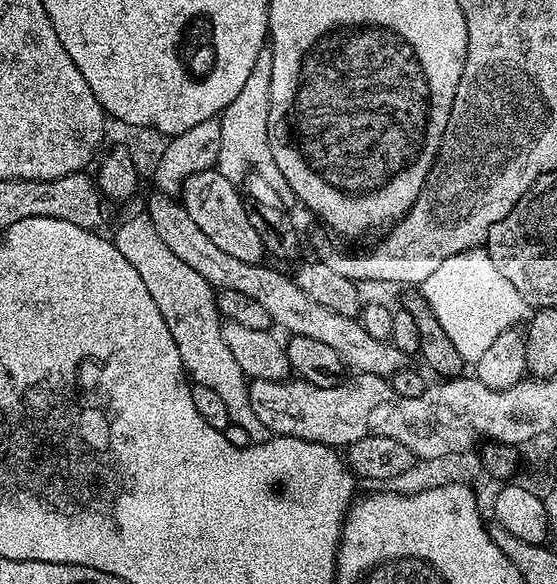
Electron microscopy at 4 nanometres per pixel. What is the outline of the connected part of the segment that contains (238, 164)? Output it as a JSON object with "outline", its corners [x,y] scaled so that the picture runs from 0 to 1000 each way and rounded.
{"outline":[[[483,80],[467,86],[467,99],[460,99],[460,113],[452,113],[452,127],[445,127],[438,149],[424,170],[413,176],[395,200],[395,257],[388,293],[402,298],[409,312],[424,317],[456,293],[478,315],[512,317],[510,298],[503,298],[503,284],[496,284],[496,271],[488,271],[488,257],[481,243],[481,188],[485,187],[485,135],[488,134],[488,92]]]}

